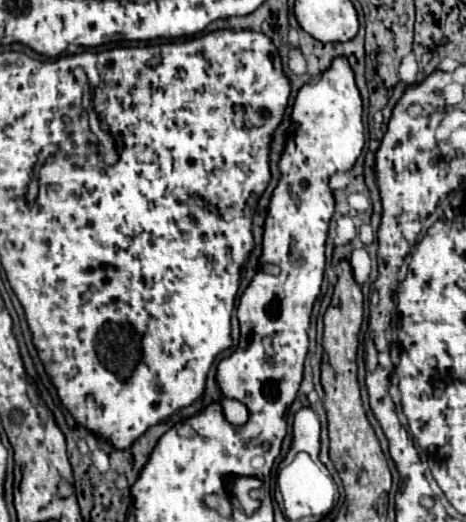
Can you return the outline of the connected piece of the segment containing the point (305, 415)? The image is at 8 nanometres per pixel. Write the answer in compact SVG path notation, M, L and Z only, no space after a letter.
M300 408L294 416L290 452L298 452L300 448L308 448L308 452L320 452L320 422L312 408Z

